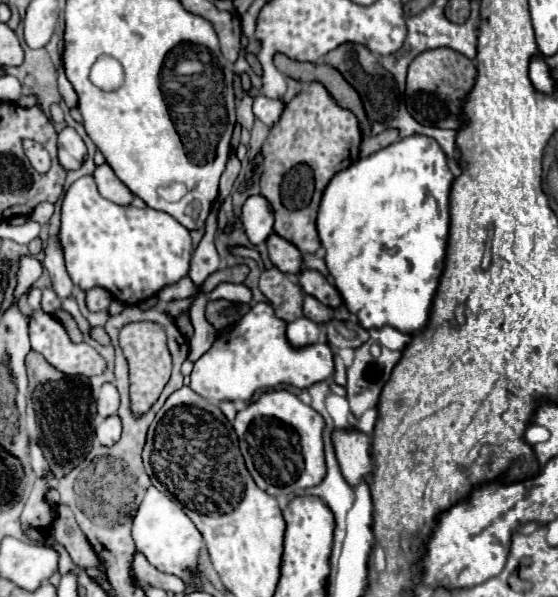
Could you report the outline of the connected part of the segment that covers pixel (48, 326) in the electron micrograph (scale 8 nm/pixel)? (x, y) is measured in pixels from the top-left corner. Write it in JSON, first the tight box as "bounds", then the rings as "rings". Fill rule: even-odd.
{"bounds":[28,288,106,378],"rings":[[[30,288],[28,290],[28,334],[30,334],[30,344],[32,344],[32,350],[40,352],[56,370],[60,370],[62,374],[68,374],[68,376],[86,376],[86,378],[92,378],[92,376],[98,376],[106,370],[106,360],[90,346],[90,344],[74,344],[64,326],[50,314],[42,312],[40,308],[40,298],[42,298],[42,290],[38,288]]]}

